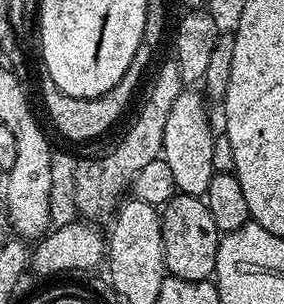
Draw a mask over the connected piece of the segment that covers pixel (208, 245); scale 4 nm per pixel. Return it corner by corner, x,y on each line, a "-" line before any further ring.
178,193
167,200
160,214
167,272
173,278
184,281
210,279
216,265
220,232
216,221
212,221
212,213
206,208
205,202
199,196

